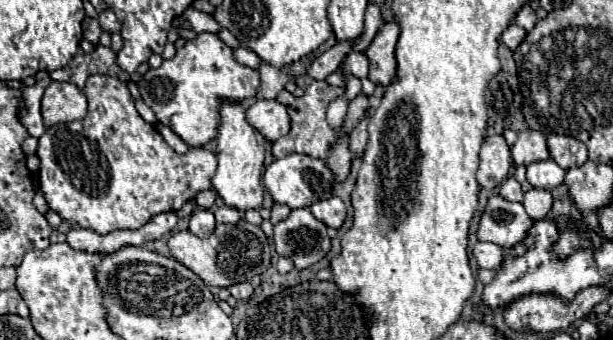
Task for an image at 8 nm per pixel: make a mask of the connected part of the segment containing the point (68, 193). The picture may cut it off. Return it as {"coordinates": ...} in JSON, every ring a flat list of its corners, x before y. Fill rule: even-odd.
{"coordinates":[[95,74,93,84,85,84,83,92,89,102,89,114,83,120,71,122,71,128,47,128,37,146,37,156,41,160,41,192,49,208,55,210,63,220,97,234,123,228,137,230,153,216,179,210,201,190,213,188,211,178,217,170,217,156,203,148,189,148,187,154,177,154,171,150,161,134,139,116,127,84,123,84,117,76]]}

